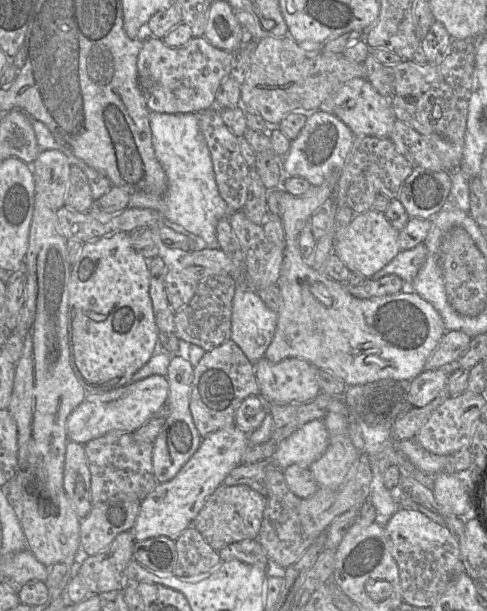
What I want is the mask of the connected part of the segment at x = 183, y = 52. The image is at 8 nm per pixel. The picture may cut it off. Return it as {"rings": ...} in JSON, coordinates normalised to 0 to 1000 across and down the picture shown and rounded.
{"rings":[[[308,57],[283,90],[290,149],[308,183],[343,187],[411,185],[441,175],[446,149],[472,121],[483,87],[435,75],[417,59],[394,61],[374,77],[347,77]]]}

